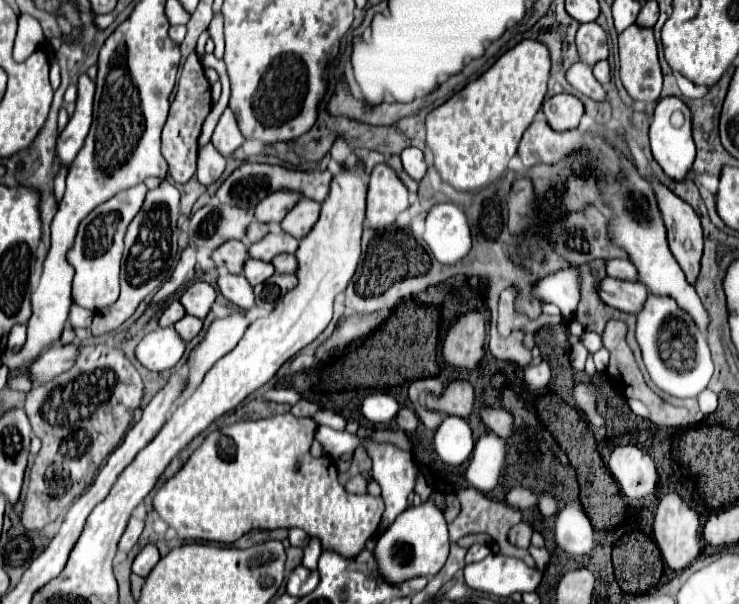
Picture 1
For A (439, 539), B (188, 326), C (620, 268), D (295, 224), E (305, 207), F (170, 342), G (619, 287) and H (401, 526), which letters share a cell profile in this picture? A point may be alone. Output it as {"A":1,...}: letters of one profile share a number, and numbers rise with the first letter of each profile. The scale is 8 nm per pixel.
{"A":1,"B":2,"C":3,"D":4,"E":4,"F":5,"G":6,"H":1}

